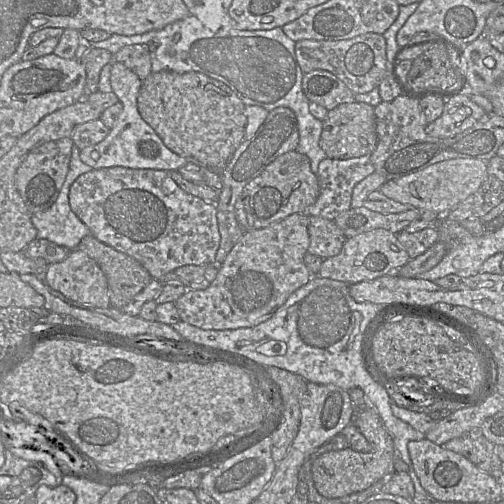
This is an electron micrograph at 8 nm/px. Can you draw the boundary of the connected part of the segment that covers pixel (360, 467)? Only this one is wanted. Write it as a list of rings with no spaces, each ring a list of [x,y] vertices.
[[[371,406],[356,412],[353,425],[371,445],[371,452],[363,453],[351,448],[332,450],[311,458],[312,481],[317,491],[326,498],[341,498],[366,490],[375,483],[382,483],[393,472],[396,449],[378,412]]]

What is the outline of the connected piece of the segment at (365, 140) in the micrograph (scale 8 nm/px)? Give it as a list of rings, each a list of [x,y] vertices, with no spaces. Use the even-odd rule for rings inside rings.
[[[363,102],[343,103],[328,111],[322,120],[319,145],[328,158],[347,160],[371,155],[377,146],[374,107]]]

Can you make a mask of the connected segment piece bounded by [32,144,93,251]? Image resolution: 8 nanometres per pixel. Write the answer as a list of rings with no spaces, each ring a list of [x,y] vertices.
[[[73,144],[69,170],[55,203],[49,209],[32,215],[37,238],[47,239],[71,251],[84,237],[91,235],[90,229],[75,215],[69,202],[71,185],[80,175],[93,170],[80,159],[80,150]]]

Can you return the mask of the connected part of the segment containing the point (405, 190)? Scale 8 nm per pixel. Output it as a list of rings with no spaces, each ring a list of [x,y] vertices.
[[[454,158],[432,164],[401,178],[388,180],[379,191],[394,201],[409,204],[419,210],[429,210],[444,215],[479,189],[486,178],[486,172],[487,161]]]

